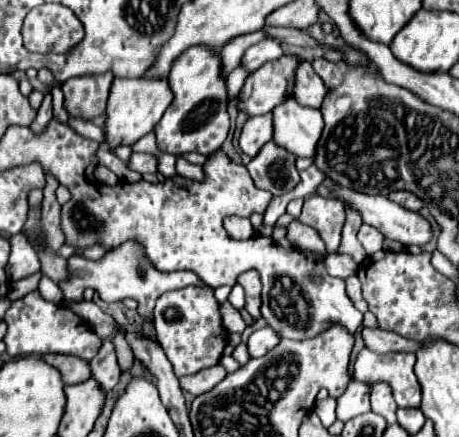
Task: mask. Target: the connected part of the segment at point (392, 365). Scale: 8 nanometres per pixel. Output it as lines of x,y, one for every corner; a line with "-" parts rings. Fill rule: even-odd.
362,349
354,363
354,377
358,381
376,383
386,381
392,387
398,407
420,407
422,387
414,373
416,355
398,353
398,355
378,355
370,349

